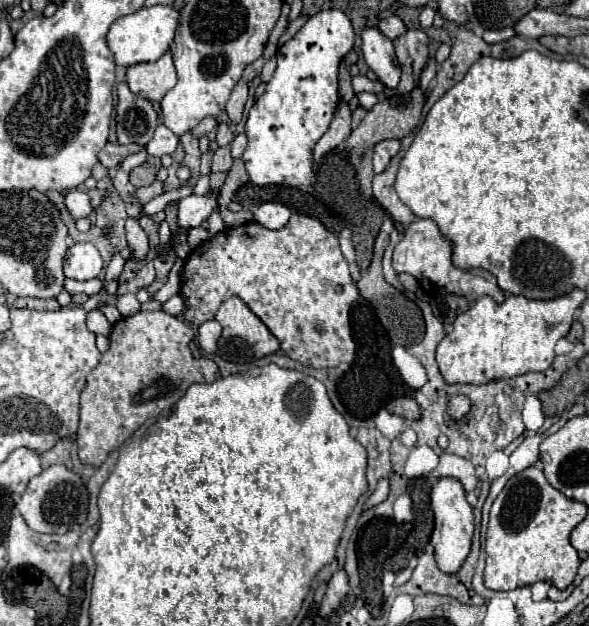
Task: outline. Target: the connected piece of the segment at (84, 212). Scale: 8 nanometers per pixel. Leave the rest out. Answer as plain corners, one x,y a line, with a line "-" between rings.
72,189
68,193
62,193
62,197
64,197
64,205
66,205
66,209
68,209
68,213
72,215
74,221
92,215
94,207
90,203
90,195
88,193
78,191
78,189

